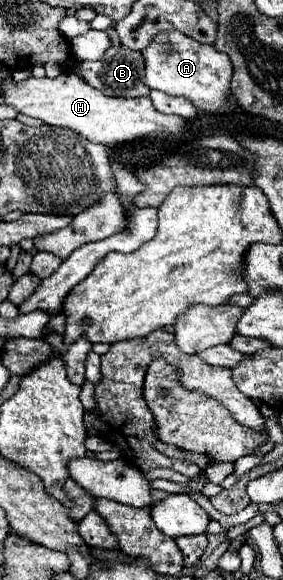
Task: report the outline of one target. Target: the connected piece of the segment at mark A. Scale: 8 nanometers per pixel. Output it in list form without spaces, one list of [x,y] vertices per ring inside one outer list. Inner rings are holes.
[[[180,31],[158,33],[152,39],[152,43],[142,51],[142,57],[146,63],[144,83],[150,89],[160,89],[168,95],[178,95],[178,97],[182,95],[206,113],[230,111],[226,97],[230,95],[232,63],[228,55],[218,53],[212,45],[192,41],[188,35]]]

